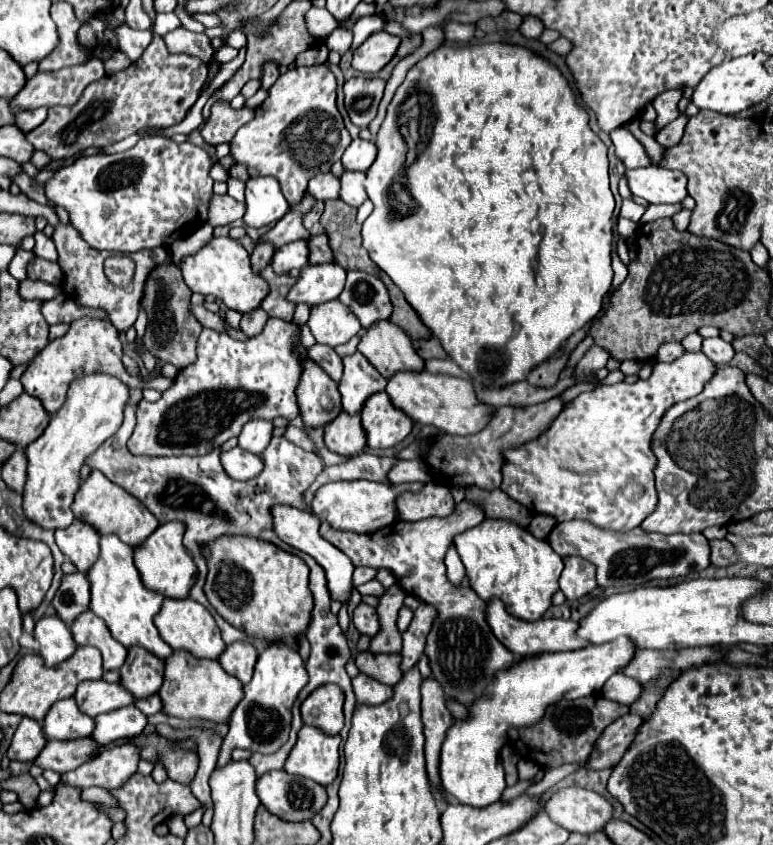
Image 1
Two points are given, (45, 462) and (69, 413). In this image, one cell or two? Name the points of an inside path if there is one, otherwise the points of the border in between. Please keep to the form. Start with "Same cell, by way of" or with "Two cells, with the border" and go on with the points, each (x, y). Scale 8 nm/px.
Same cell, by way of (50, 461)

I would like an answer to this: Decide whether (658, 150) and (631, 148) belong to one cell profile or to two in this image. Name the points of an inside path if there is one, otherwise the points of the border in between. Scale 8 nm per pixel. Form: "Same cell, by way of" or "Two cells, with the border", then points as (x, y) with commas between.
Two cells, with the border (637, 139), (643, 144), (643, 147), (645, 148), (645, 151), (647, 152), (647, 155), (649, 156), (649, 159), (651, 160), (652, 164)

